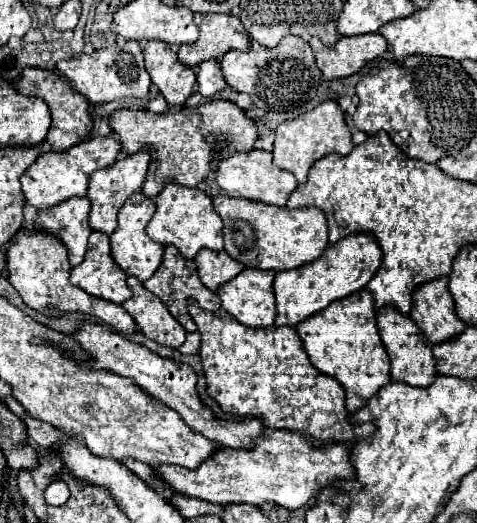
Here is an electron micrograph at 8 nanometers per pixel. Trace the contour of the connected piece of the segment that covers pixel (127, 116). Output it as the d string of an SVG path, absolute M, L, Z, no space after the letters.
M212 100L198 108L182 108L174 114L116 110L110 116L110 128L120 136L124 152L140 152L144 146L150 150L150 170L142 186L142 192L148 198L154 198L170 182L194 188L214 170L216 160L234 152L250 152L258 138L254 122L248 120L246 114L228 100Z

